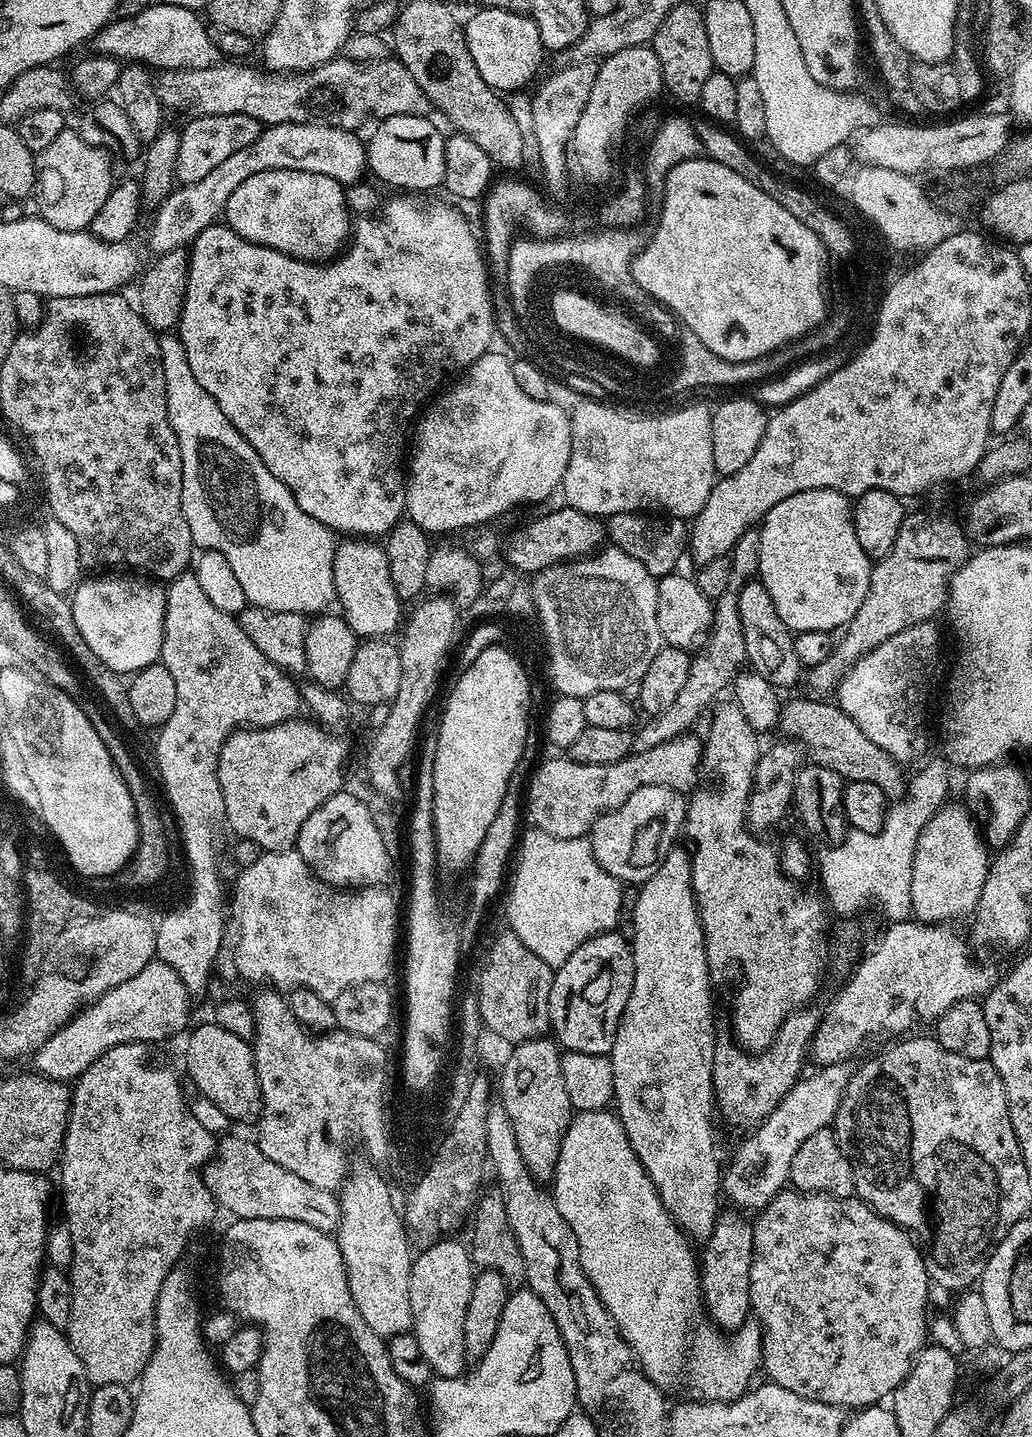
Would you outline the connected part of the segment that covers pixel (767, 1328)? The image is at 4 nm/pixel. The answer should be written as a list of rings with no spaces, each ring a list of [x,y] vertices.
[[[785,1190],[777,1194],[757,1216],[760,1217],[752,1224],[754,1258],[750,1266],[750,1298],[752,1299],[750,1308],[762,1333],[762,1372],[768,1375],[765,1377],[771,1383],[782,1386],[802,1398],[810,1398],[814,1402],[826,1402],[830,1406],[838,1406],[845,1410],[859,1410],[887,1401],[897,1386],[908,1377],[916,1355],[920,1353],[921,1348],[925,1347],[929,1339],[930,1281],[924,1265],[921,1245],[905,1228],[900,1228],[886,1217],[878,1215],[870,1205],[852,1196],[830,1196],[827,1192]]]

